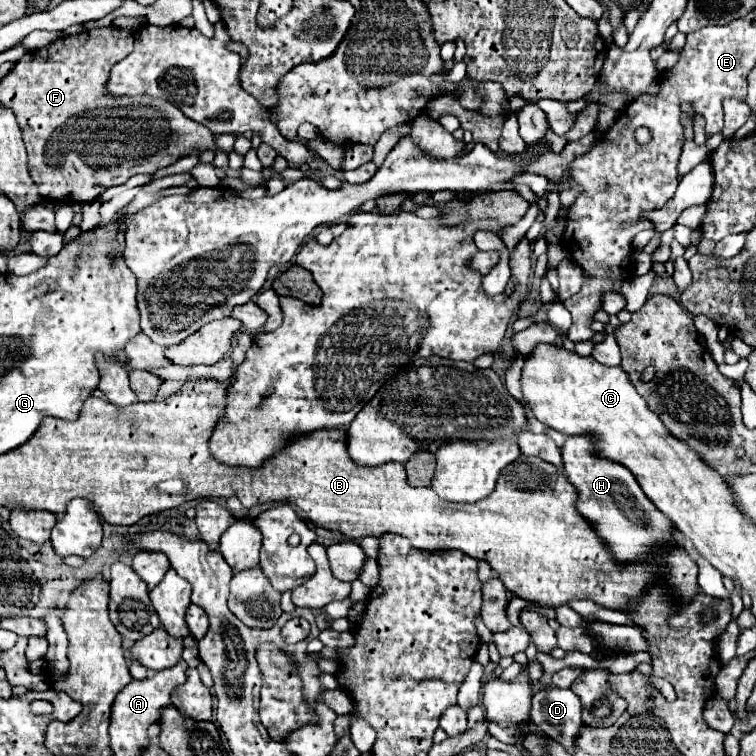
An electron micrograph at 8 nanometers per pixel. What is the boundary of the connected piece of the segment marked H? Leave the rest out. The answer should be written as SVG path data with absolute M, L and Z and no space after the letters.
M567 436L561 454L565 474L579 490L579 514L583 514L595 524L599 536L611 546L613 558L617 562L631 562L631 558L643 558L651 552L655 540L675 542L671 534L671 520L663 518L663 514L659 514L659 510L655 510L655 506L647 502L647 496L643 494L643 490L639 490L639 484L635 482L631 470L597 454L593 436Z

